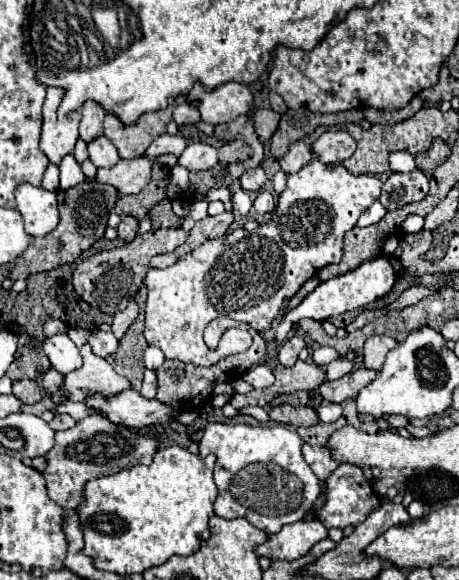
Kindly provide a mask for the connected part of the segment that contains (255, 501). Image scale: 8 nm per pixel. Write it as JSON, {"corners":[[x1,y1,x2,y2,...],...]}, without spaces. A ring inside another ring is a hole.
{"corners":[[208,424,202,440,198,442,198,456,206,458,210,452,216,456,214,482,218,486,218,498,214,502,214,512,220,518,246,518,252,526,262,532,276,534,284,524,302,520,314,506,320,494,320,480,310,470,300,454,302,438,296,432,290,432,282,426,262,428,248,424]]}

